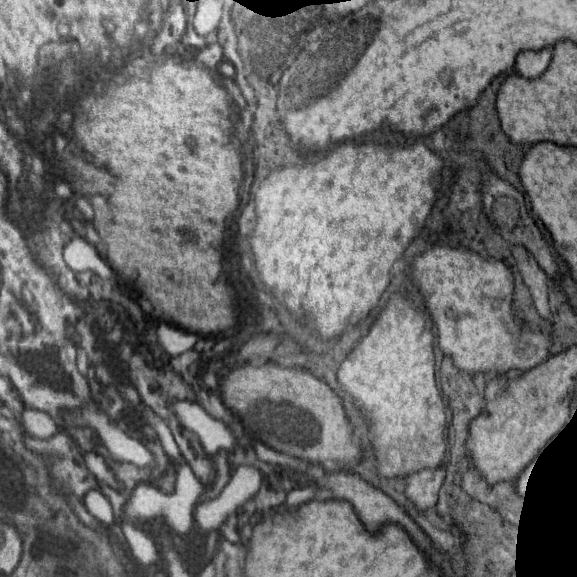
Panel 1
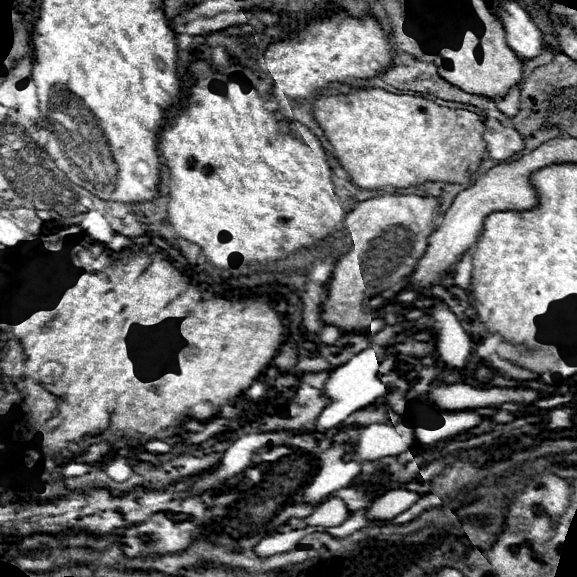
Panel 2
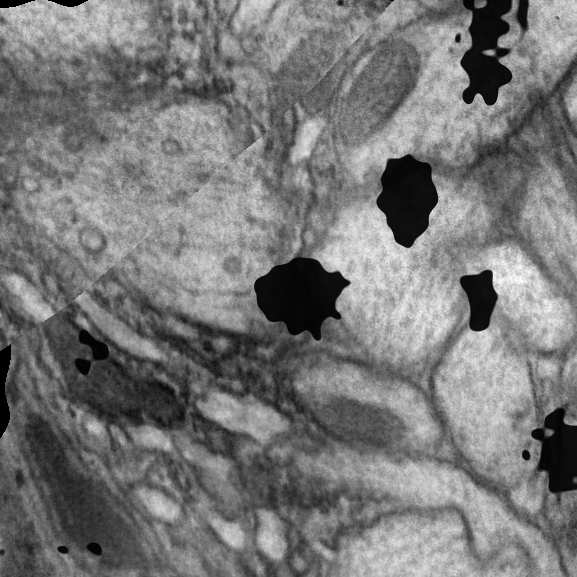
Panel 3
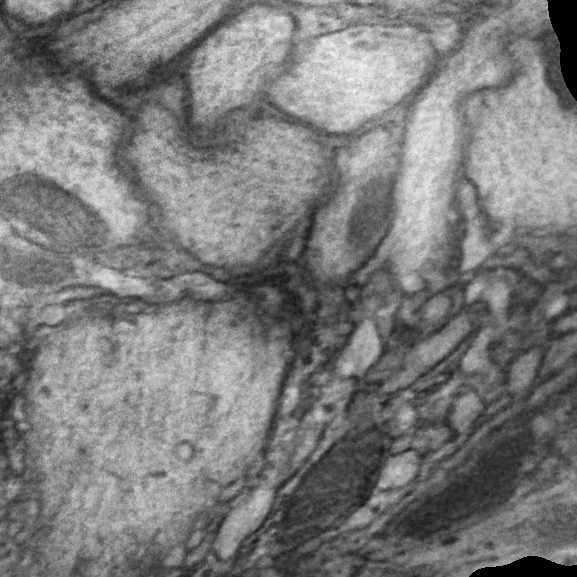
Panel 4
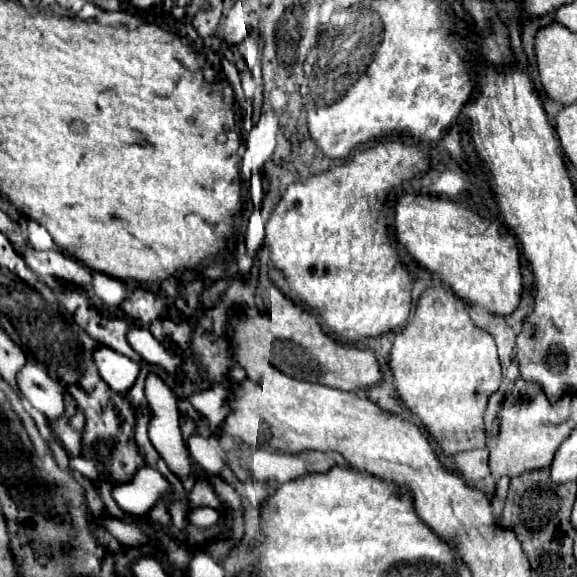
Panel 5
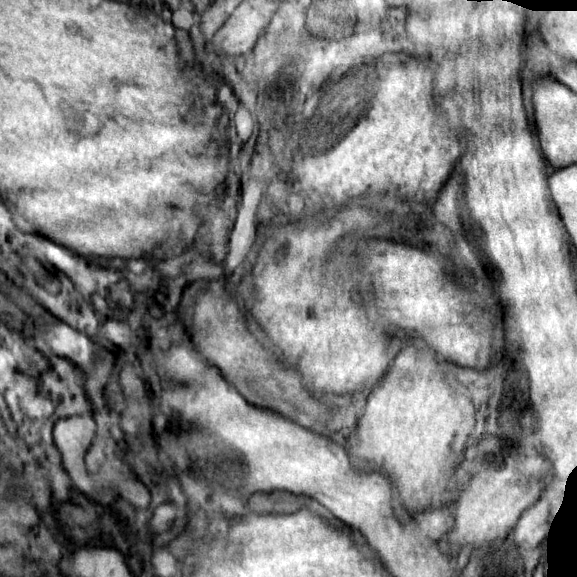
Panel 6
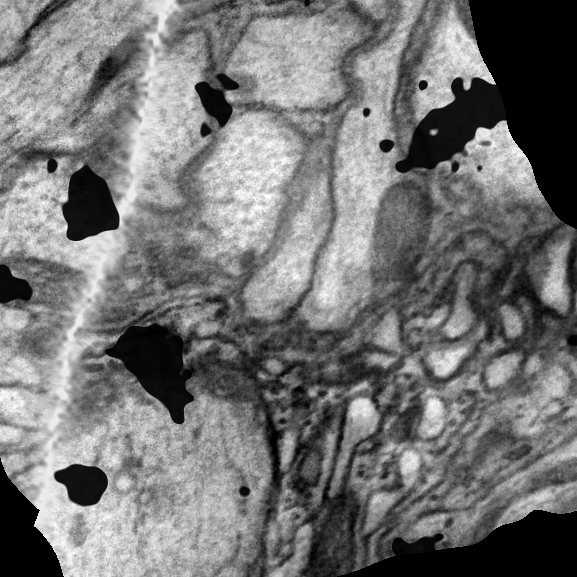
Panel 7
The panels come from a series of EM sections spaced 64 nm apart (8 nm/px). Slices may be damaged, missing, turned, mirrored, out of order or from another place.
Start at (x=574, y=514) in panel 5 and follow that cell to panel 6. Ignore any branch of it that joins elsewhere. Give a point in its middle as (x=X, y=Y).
(x=538, y=572)

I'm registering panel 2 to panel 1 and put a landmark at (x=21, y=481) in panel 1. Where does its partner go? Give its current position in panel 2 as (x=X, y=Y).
(x=377, y=542)

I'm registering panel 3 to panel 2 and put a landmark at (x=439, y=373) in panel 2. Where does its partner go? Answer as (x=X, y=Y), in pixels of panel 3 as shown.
(x=290, y=522)

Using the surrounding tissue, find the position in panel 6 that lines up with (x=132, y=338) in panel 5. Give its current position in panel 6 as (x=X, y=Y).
(x=110, y=328)

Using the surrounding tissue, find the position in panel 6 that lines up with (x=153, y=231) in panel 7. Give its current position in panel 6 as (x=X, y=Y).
(x=313, y=233)

